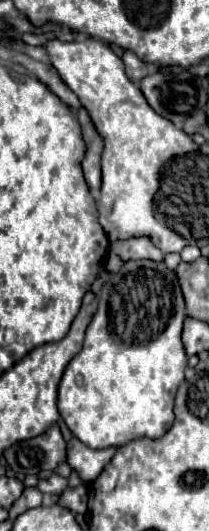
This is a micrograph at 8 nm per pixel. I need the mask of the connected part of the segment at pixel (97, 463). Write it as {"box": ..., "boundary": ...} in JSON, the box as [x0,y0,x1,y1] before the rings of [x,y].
{"box":[67,436,115,484],"boundary":[[[75,436],[67,442],[67,464],[73,470],[77,470],[83,484],[93,482],[103,472],[103,468],[113,458],[113,454],[115,454],[115,448],[93,450],[85,446],[81,440],[77,440]]]}

